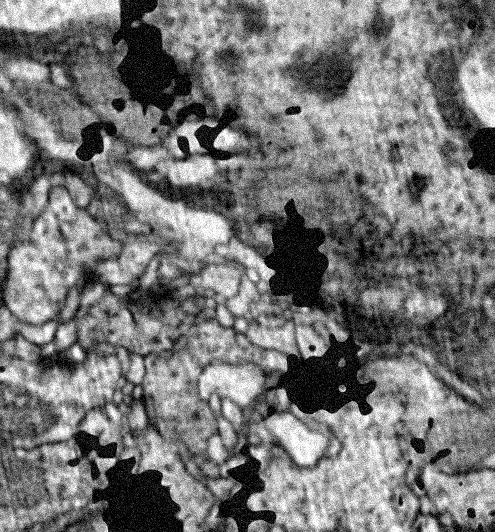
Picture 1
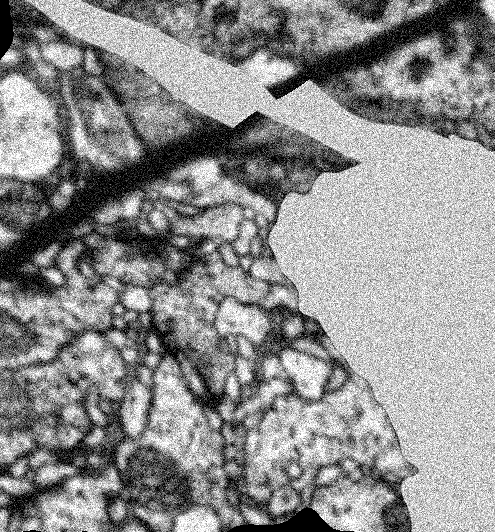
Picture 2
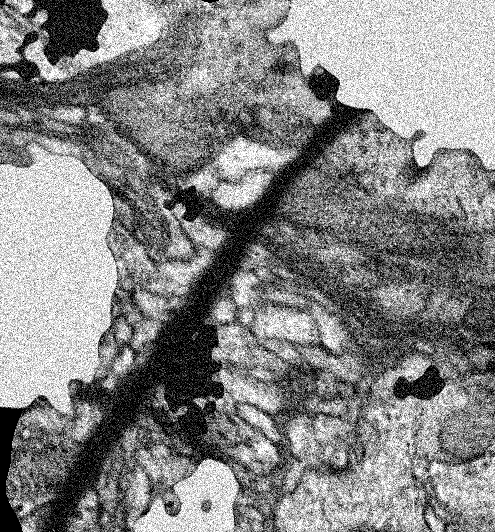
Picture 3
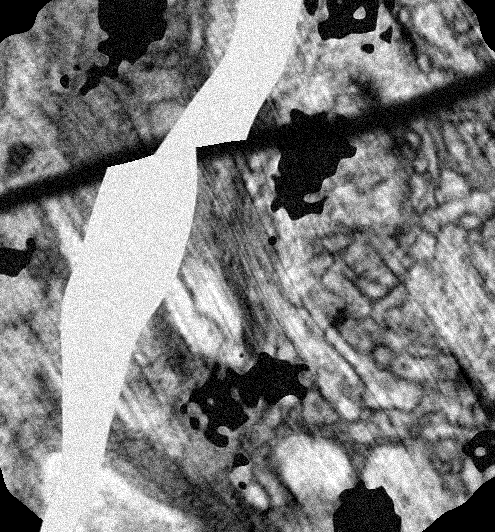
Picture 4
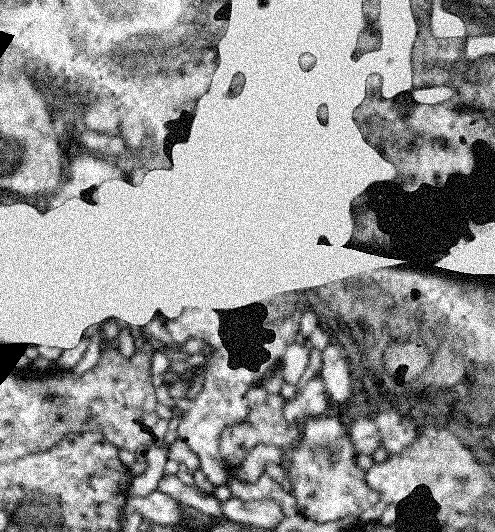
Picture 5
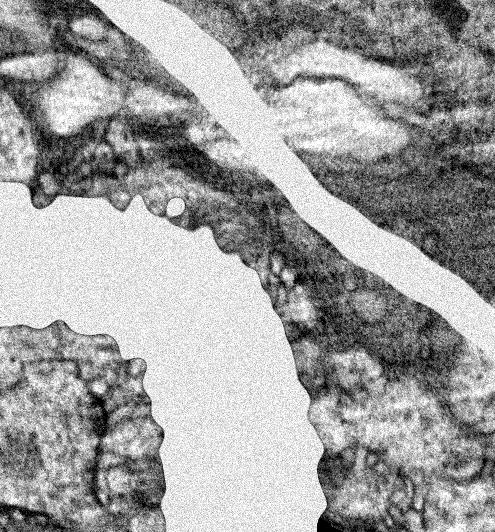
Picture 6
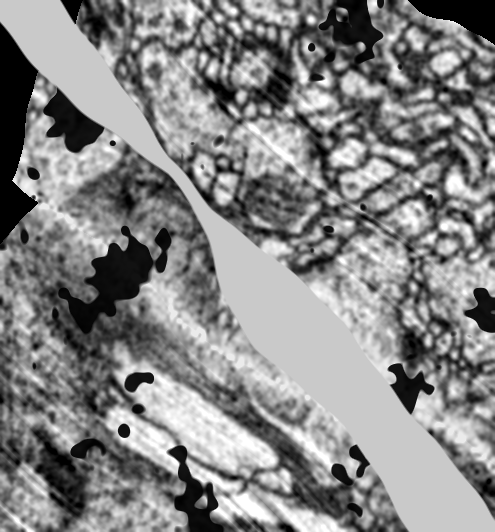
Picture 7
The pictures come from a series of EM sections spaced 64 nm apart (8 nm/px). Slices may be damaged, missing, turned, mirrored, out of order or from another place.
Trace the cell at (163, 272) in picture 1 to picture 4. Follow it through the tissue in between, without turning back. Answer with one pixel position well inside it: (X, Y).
(320, 264)

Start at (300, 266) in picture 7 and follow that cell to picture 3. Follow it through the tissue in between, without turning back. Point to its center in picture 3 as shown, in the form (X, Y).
(246, 284)

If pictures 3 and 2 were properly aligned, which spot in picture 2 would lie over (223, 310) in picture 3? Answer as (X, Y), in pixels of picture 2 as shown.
(231, 256)

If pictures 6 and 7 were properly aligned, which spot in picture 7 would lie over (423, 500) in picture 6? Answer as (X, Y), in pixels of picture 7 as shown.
(191, 46)

